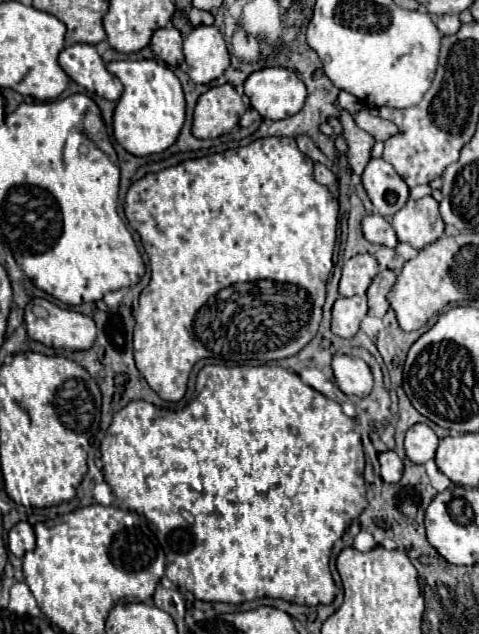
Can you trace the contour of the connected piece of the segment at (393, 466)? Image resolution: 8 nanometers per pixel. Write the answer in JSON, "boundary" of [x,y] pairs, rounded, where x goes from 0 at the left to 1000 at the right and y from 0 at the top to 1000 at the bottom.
{"boundary":[[[804,711],[791,715],[791,730],[795,730],[795,752],[808,762],[829,762],[841,749],[841,730],[829,721],[825,711]]]}

